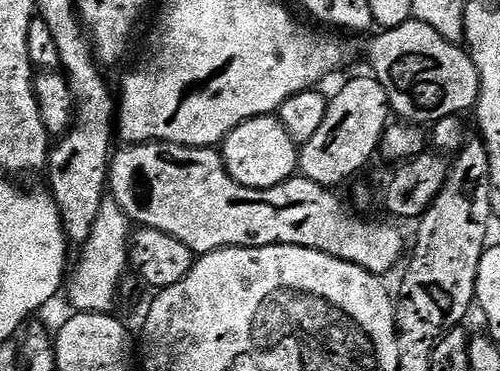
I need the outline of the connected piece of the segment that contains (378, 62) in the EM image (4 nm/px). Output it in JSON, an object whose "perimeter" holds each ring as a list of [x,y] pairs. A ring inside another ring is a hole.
{"perimeter":[[[411,21],[400,25],[399,27],[391,27],[383,30],[382,35],[378,35],[370,43],[370,67],[372,70],[373,78],[379,79],[384,85],[384,89],[388,93],[390,98],[390,110],[399,120],[405,121],[411,125],[433,125],[436,121],[440,121],[444,117],[449,115],[462,115],[466,113],[466,110],[473,108],[478,101],[478,94],[480,93],[480,77],[478,76],[478,70],[472,60],[470,60],[470,52],[463,49],[457,43],[449,43],[439,32],[434,28],[430,28],[428,24],[419,23],[417,21]]]}

